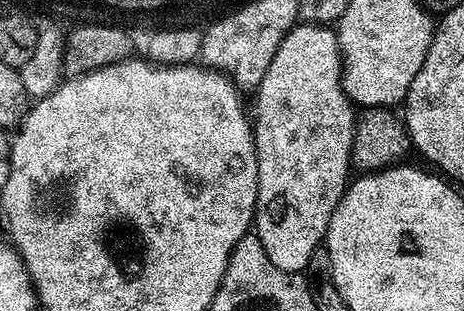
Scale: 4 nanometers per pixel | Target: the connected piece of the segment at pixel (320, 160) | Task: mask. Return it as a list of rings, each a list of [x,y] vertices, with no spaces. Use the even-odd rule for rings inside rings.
[[[320,22],[298,23],[279,42],[255,96],[255,235],[279,270],[304,273],[312,265],[315,250],[322,247],[331,214],[350,179],[355,108],[341,86],[336,31]]]

